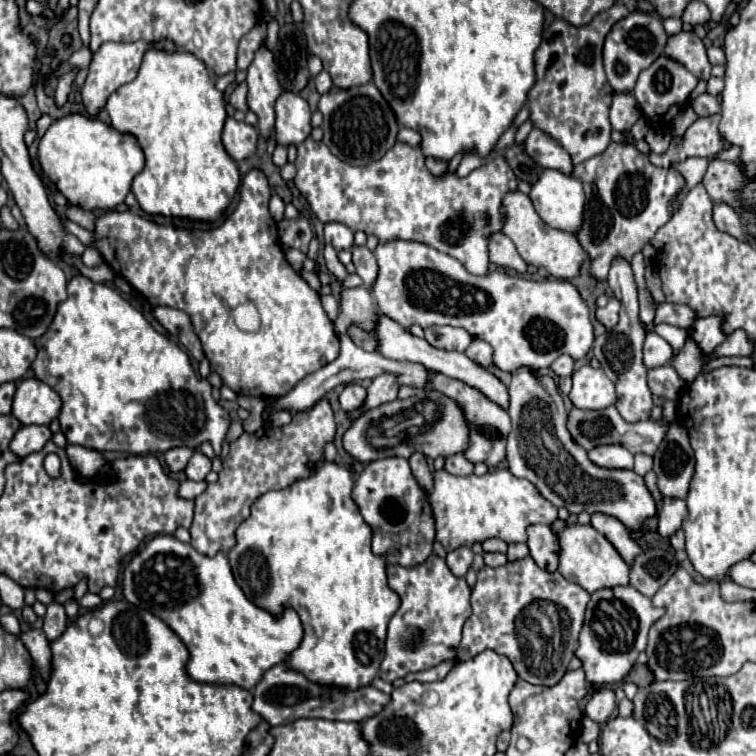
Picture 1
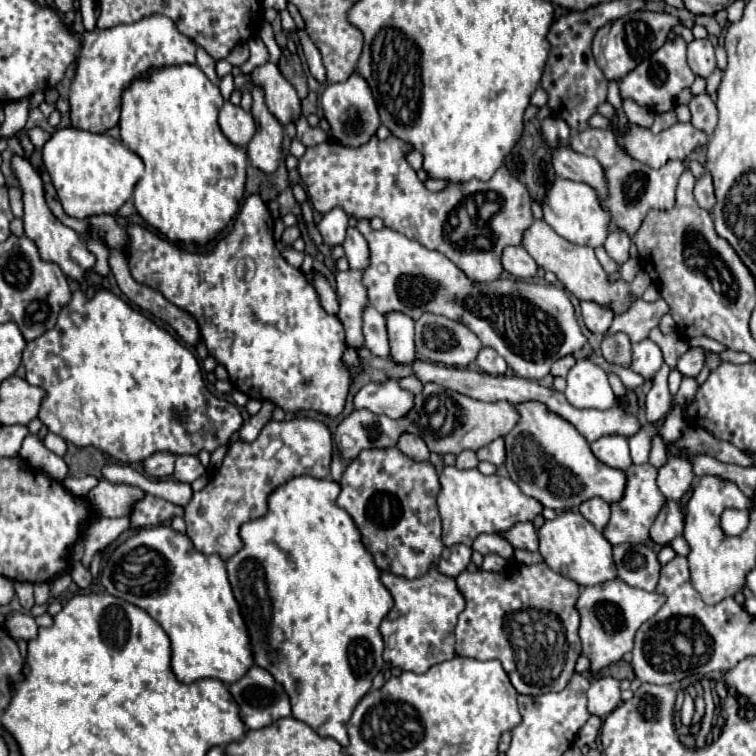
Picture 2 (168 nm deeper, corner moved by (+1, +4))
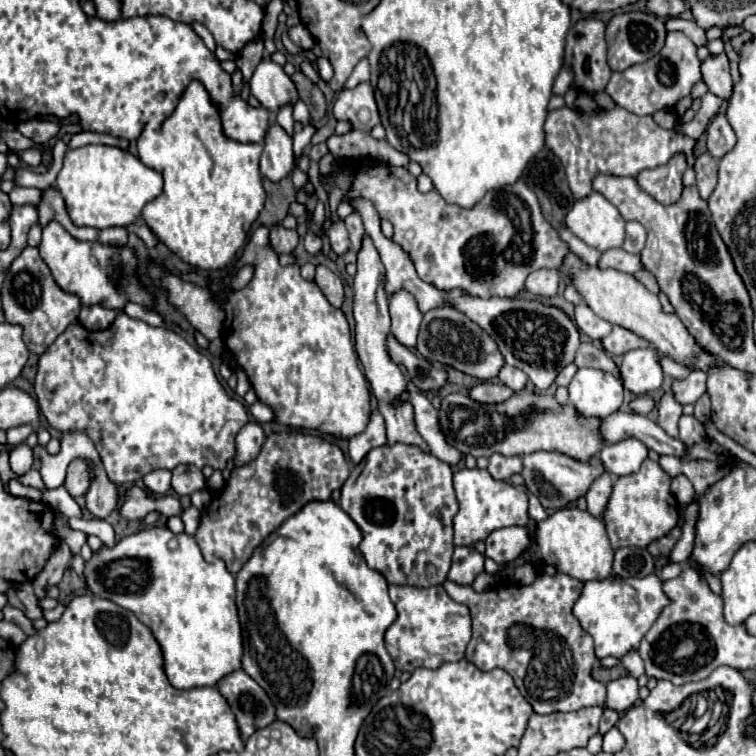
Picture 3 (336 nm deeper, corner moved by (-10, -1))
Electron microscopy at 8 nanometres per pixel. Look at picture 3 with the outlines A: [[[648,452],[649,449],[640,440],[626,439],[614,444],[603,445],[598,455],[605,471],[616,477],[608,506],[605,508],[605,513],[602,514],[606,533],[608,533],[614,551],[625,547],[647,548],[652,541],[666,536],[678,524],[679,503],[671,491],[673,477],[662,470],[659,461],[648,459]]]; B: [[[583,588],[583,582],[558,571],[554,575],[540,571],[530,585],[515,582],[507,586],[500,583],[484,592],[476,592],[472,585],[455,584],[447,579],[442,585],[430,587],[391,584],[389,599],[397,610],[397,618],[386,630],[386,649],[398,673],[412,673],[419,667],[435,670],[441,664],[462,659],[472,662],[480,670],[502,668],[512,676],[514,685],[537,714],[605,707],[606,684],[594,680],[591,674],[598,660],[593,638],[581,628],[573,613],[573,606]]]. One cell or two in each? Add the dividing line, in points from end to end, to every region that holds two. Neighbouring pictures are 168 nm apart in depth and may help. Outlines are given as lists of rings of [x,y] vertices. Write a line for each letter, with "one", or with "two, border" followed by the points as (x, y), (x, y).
A: two, border (646, 456), (635, 472), (620, 475), (616, 478)
B: two, border (442, 585), (455, 601), (465, 605), (470, 614), (470, 639), (464, 651), (465, 658)

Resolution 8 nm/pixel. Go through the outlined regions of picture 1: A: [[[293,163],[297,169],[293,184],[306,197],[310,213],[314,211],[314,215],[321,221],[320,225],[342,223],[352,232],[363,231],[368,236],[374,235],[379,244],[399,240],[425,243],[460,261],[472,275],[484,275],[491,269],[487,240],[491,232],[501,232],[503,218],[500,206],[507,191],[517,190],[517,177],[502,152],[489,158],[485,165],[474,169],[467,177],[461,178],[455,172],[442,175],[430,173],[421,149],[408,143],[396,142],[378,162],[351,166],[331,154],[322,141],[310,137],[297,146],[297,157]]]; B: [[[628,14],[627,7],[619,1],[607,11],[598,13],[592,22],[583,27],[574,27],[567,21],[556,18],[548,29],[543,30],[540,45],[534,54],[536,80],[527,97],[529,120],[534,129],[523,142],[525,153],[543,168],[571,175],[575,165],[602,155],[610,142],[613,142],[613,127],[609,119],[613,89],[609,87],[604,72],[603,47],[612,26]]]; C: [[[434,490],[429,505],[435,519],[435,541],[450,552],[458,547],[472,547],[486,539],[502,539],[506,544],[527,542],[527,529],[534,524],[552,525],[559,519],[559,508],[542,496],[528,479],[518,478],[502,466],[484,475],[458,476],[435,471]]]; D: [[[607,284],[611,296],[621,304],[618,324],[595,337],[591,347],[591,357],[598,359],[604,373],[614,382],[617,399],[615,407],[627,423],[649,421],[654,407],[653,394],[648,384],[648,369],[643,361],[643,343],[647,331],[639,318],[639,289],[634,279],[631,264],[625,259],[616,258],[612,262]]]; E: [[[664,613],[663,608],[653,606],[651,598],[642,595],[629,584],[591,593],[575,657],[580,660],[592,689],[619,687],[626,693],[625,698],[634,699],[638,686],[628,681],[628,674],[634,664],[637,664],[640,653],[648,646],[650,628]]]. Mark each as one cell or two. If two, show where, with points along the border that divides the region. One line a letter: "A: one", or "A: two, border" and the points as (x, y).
A: one
B: two, border (534, 128), (542, 130), (557, 142), (565, 150), (574, 165)
C: one
D: one
E: one

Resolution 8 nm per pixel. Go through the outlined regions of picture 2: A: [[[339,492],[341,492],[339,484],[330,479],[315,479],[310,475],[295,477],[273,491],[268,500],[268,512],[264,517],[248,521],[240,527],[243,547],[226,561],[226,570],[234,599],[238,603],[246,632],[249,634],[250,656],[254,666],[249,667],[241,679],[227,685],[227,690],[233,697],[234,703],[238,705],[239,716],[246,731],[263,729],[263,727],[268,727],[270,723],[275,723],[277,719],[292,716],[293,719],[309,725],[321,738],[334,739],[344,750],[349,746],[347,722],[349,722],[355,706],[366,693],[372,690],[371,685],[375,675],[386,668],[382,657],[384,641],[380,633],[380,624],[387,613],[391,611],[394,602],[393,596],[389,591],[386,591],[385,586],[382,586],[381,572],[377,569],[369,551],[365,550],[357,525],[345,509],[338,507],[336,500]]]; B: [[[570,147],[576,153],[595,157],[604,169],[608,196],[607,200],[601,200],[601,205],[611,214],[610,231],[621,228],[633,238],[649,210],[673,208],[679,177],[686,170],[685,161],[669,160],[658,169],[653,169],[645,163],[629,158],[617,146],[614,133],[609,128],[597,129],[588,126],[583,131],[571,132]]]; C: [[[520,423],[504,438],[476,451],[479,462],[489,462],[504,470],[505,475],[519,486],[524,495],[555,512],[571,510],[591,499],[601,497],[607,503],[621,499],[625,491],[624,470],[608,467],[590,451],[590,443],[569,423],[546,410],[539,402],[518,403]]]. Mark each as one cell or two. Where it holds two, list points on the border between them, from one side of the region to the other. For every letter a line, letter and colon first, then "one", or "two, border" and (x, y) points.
A: two, border (254, 666), (256, 665), (266, 670), (288, 696), (291, 715)
B: one
C: two, border (504, 438), (505, 453), (504, 467)

